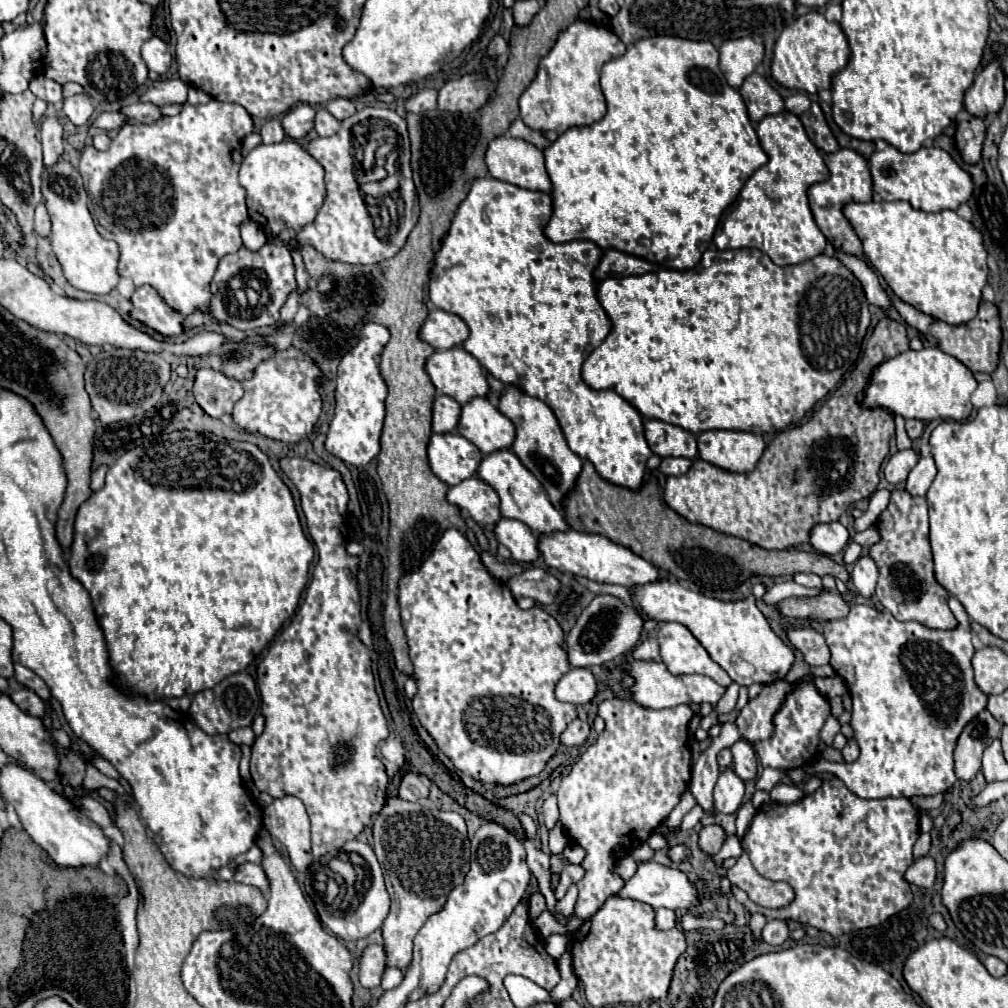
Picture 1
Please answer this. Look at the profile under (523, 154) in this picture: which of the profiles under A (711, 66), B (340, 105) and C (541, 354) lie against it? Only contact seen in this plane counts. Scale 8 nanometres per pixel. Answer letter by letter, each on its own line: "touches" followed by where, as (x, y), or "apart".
A: touches (547, 171)
B: apart
C: touches (517, 185)

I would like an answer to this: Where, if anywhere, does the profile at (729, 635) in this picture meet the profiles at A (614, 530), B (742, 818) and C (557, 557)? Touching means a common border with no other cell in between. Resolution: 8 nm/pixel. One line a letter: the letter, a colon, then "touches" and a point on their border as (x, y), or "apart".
A: touches (684, 585)
B: apart
C: touches (645, 583)

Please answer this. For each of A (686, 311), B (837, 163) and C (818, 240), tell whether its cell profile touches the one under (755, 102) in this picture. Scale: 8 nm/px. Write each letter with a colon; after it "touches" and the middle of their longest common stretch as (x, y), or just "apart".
A: apart
B: apart
C: touches (769, 114)

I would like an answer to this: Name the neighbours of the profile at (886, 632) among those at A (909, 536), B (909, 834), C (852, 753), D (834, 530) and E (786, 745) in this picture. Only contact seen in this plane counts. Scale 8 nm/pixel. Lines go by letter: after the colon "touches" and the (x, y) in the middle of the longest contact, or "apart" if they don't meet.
A: touches (923, 624)
B: touches (867, 798)
C: touches (859, 752)
D: apart
E: touches (809, 762)

